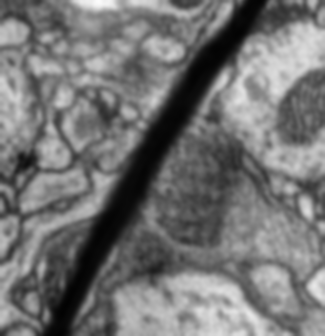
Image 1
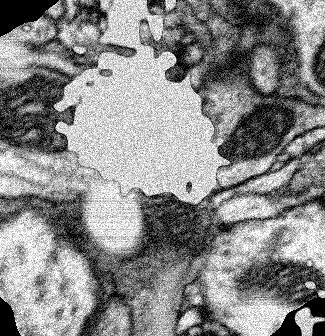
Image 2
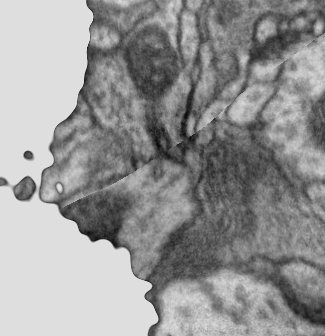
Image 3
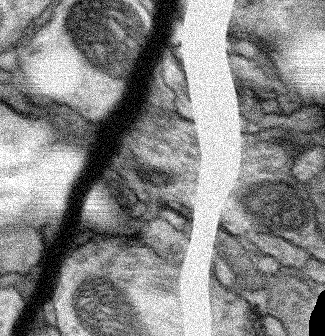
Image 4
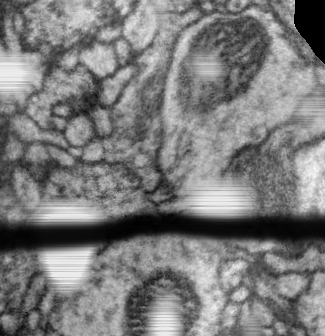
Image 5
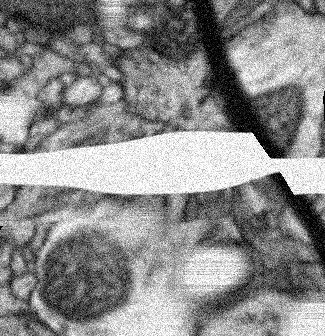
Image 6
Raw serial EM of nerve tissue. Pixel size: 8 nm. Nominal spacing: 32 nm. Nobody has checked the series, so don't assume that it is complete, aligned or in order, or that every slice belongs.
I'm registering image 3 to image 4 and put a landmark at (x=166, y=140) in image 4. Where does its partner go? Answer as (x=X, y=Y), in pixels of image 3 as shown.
(x=127, y=134)

